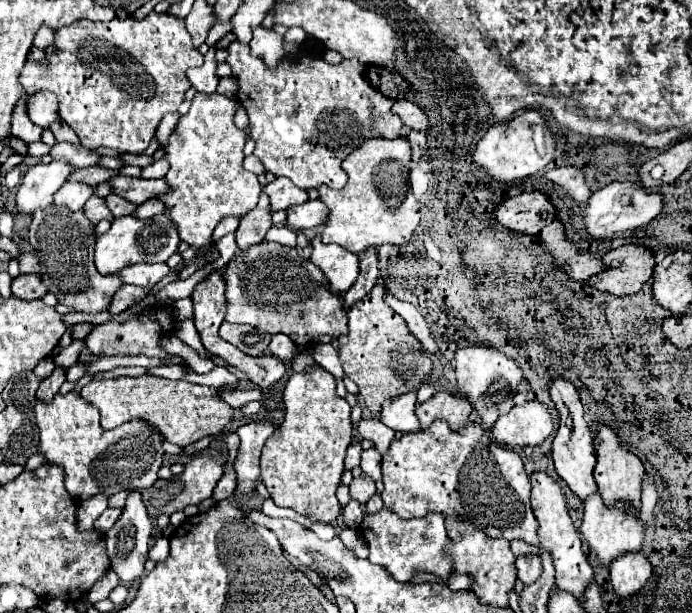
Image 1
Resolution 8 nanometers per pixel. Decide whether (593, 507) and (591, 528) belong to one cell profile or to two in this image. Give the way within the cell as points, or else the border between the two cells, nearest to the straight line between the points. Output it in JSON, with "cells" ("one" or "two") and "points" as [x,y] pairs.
{"cells":"one","points":[[593,518]]}

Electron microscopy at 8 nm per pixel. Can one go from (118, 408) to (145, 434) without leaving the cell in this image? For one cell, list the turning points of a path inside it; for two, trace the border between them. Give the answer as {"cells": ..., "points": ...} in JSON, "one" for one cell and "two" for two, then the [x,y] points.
{"cells":"two","points":[[80,393],[84,400],[98,407],[101,425],[104,430],[113,430],[130,420],[139,418],[148,422],[155,429],[158,429],[165,440]]}

